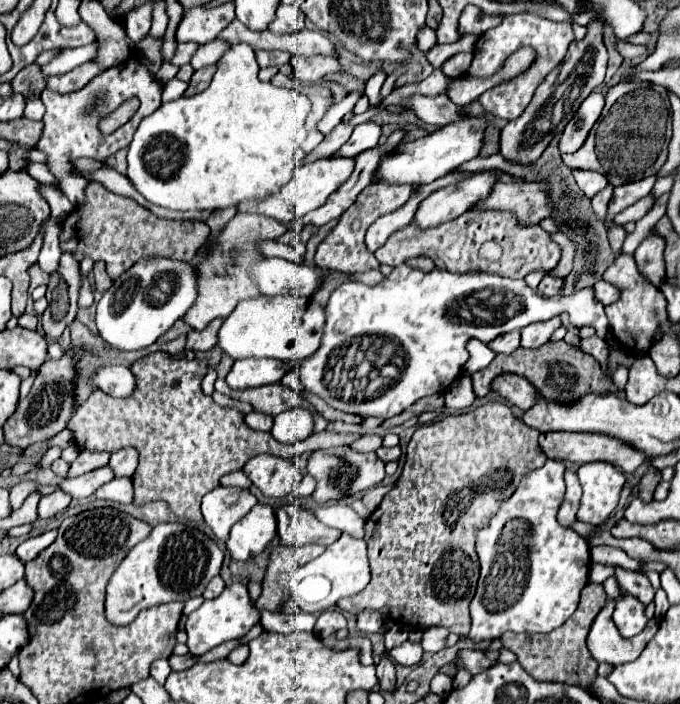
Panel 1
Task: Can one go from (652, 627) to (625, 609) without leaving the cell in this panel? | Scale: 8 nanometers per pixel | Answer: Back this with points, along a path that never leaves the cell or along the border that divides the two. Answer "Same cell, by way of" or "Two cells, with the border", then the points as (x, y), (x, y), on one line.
Two cells, with the border (615, 600), (613, 621), (619, 635), (623, 639), (629, 640), (641, 634), (649, 621)

